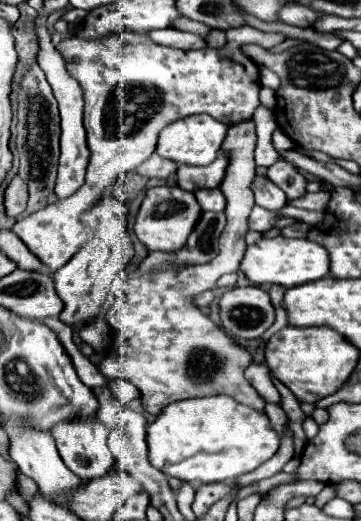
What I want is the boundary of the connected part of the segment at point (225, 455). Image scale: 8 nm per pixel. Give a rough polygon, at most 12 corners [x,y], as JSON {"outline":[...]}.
{"outline":[[228,395],[166,405],[148,461],[190,485],[232,481],[280,445]]}

